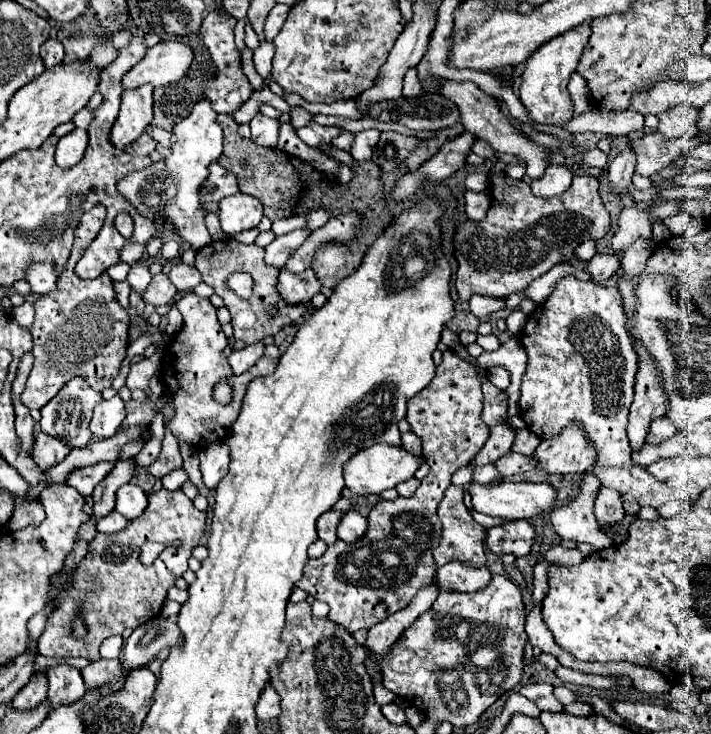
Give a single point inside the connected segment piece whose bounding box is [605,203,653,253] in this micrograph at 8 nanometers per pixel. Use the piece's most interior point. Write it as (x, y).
(633, 224)

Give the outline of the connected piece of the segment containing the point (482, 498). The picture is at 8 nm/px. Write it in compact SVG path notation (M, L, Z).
M499 481L499 483L471 483L469 495L473 509L501 519L531 519L537 513L549 509L555 501L555 489L549 483L525 483L525 481Z

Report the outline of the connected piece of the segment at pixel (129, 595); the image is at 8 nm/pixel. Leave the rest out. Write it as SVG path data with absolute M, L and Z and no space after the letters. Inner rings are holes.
M159 489L149 495L149 505L147 505L145 513L141 517L131 519L129 525L121 533L117 533L117 535L115 533L113 535L97 533L97 537L93 537L93 545L89 545L89 553L83 557L81 565L77 565L77 569L73 573L59 571L51 577L53 589L61 587L61 591L53 599L55 605L49 613L49 625L45 625L45 633L41 633L41 637L39 637L39 653L45 657L55 657L55 659L83 657L83 659L95 661L99 657L99 645L103 639L107 639L111 635L123 635L125 629L137 629L145 621L157 617L161 613L161 607L163 607L169 587L173 587L175 581L183 575L183 571L187 571L187 559L191 557L193 547L197 547L201 543L201 537L205 531L205 519L207 519L207 515L203 511L195 509L191 499L181 489L179 491ZM145 541L169 543L169 547L163 549L163 553L155 559L155 563L151 567L143 567L137 559L139 547ZM73 621L83 621L83 625L87 627L87 635L83 639L73 637L73 627L71 627Z

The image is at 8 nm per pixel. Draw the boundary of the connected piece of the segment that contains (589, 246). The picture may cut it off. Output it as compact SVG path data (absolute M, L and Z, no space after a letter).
M583 241L583 243L575 249L575 257L583 259L583 261L589 261L595 253L597 253L597 249L595 249L595 241Z

